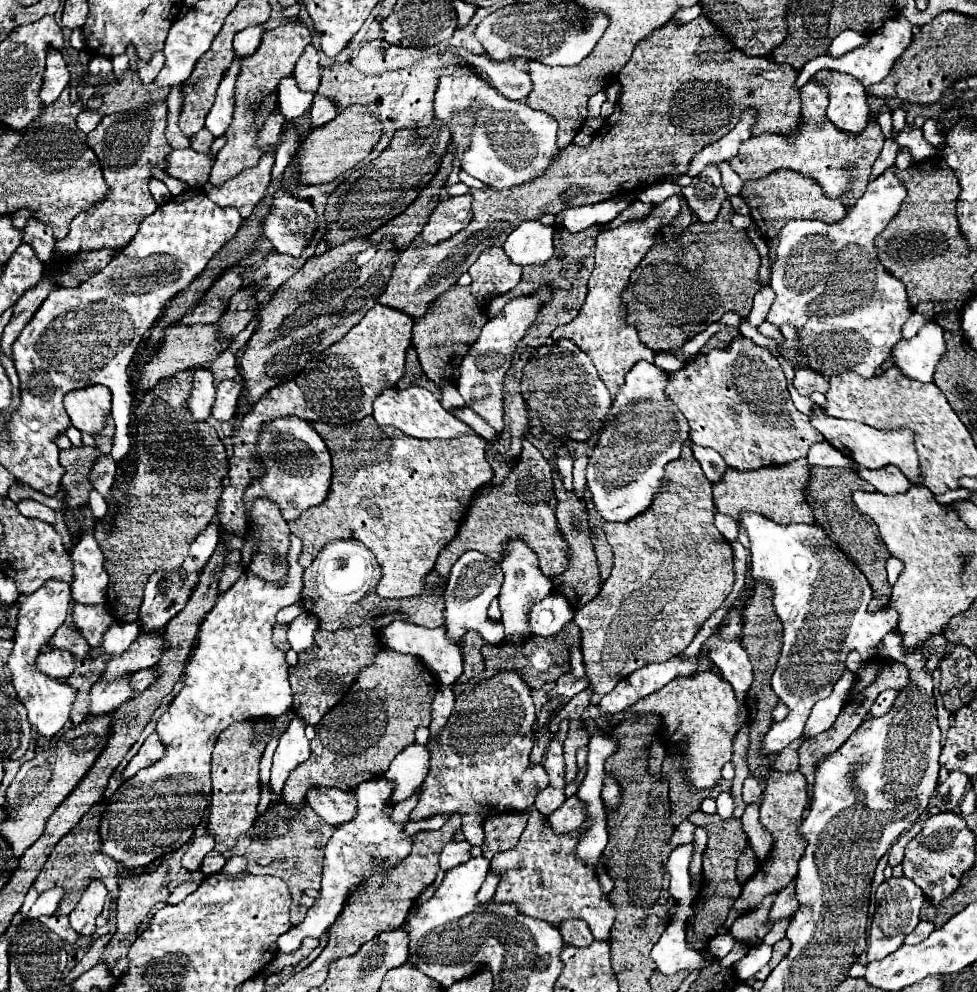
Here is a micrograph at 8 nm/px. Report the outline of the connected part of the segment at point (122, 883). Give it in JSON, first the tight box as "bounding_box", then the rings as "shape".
{"bounding_box":[99,867,169,973],"shape":[[[161,867],[161,869],[157,869],[157,871],[149,873],[149,875],[141,875],[139,871],[135,871],[137,877],[125,877],[127,873],[131,873],[131,871],[125,871],[125,869],[119,871],[119,889],[121,889],[121,893],[119,893],[119,903],[117,903],[117,931],[113,933],[111,941],[105,945],[103,957],[101,957],[101,961],[99,961],[99,963],[103,963],[103,965],[107,967],[107,973],[111,973],[113,967],[115,967],[115,963],[117,963],[121,957],[127,955],[127,949],[129,949],[131,941],[135,941],[137,929],[139,929],[141,923],[147,919],[149,909],[151,909],[157,901],[163,901],[163,899],[169,895],[169,891],[167,891],[167,887],[165,887],[165,871],[167,871],[165,867]]]}

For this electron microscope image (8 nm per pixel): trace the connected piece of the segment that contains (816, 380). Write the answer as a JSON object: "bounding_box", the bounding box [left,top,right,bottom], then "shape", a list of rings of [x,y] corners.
{"bounding_box":[795,367,829,393],"shape":[[[799,367],[795,369],[795,387],[799,393],[815,393],[815,391],[827,393],[829,381],[809,367]]]}

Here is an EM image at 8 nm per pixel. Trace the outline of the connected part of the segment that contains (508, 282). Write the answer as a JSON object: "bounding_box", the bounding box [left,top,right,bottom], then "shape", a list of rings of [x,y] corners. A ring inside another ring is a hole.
{"bounding_box":[469,247,521,311],"shape":[[[489,247],[481,251],[477,261],[469,267],[469,275],[473,277],[471,295],[479,309],[485,311],[493,297],[507,293],[519,283],[521,267],[505,255],[503,247]]]}

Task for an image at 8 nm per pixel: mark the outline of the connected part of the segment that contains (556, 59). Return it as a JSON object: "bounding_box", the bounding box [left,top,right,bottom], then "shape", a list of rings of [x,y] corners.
{"bounding_box":[475,1,607,65],"shape":[[[533,1],[533,3],[513,3],[503,9],[493,11],[487,15],[477,27],[475,37],[483,45],[485,53],[491,59],[505,59],[505,57],[525,57],[539,61],[543,65],[577,65],[591,53],[603,29],[607,27],[607,19],[599,17],[593,19],[587,31],[583,31],[583,21],[589,17],[587,11],[579,9],[571,1]]]}

